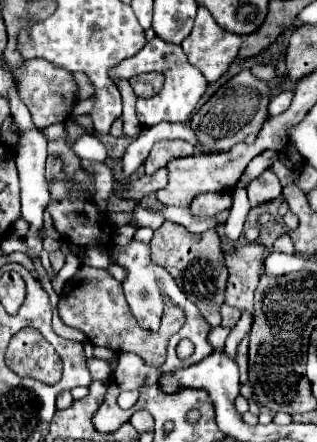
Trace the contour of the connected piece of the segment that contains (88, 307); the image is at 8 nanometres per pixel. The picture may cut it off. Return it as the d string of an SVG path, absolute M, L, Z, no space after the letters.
M82 265L78 269L78 273L64 285L64 293L58 303L58 313L60 313L60 319L68 327L82 331L90 339L92 345L108 347L116 353L122 353L122 351L138 353L140 357L144 357L144 361L148 361L156 367L160 367L164 361L164 347L166 347L168 337L185 323L182 309L174 305L169 298L164 297L163 316L167 317L164 317L164 321L162 321L162 329L158 333L140 331L140 327L136 325L136 319L132 317L132 313L124 301L120 281L110 277L106 273L106 269L94 269L90 265Z

